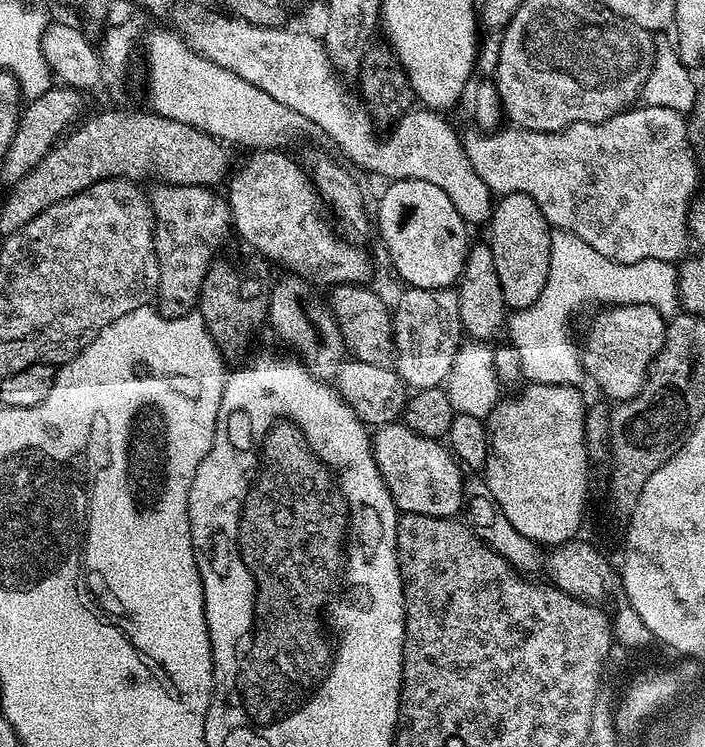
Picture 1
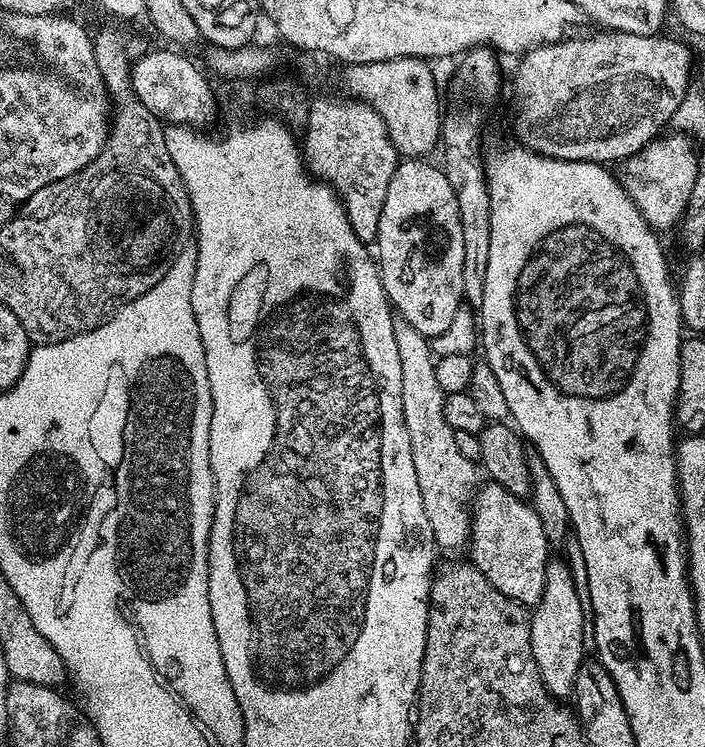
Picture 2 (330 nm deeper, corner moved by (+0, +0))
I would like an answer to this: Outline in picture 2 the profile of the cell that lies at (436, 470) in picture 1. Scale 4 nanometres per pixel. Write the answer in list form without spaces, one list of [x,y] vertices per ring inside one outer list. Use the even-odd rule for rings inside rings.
[[[486,483],[474,497],[472,506],[471,563],[506,598],[525,606],[535,606],[546,586],[546,566],[550,545],[541,519],[527,499],[516,496],[502,485]]]

